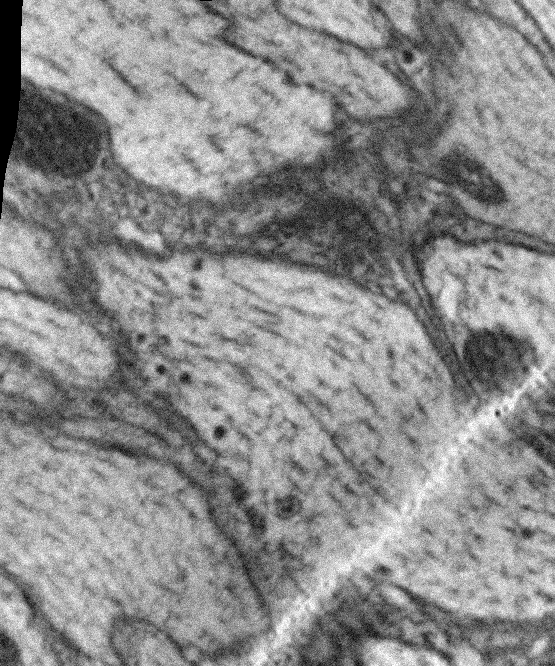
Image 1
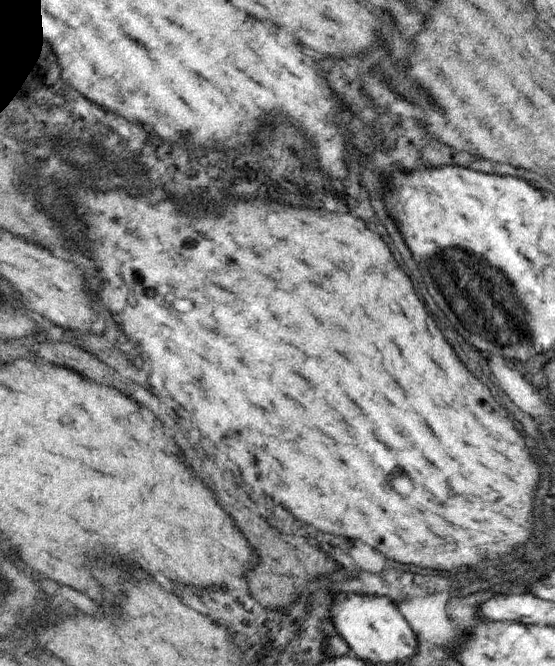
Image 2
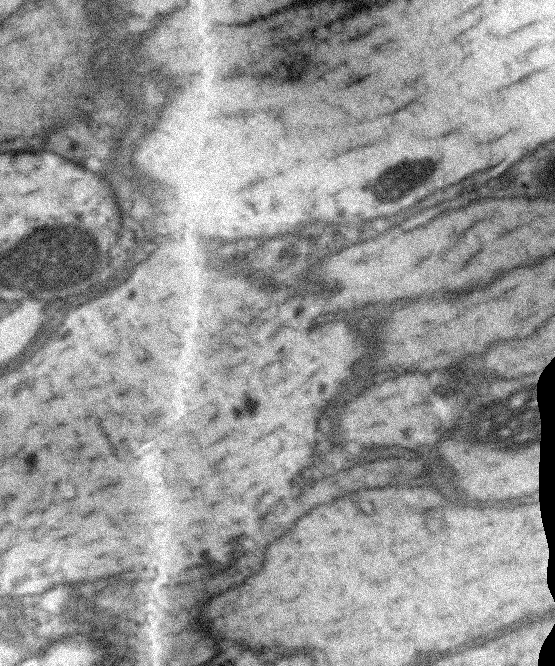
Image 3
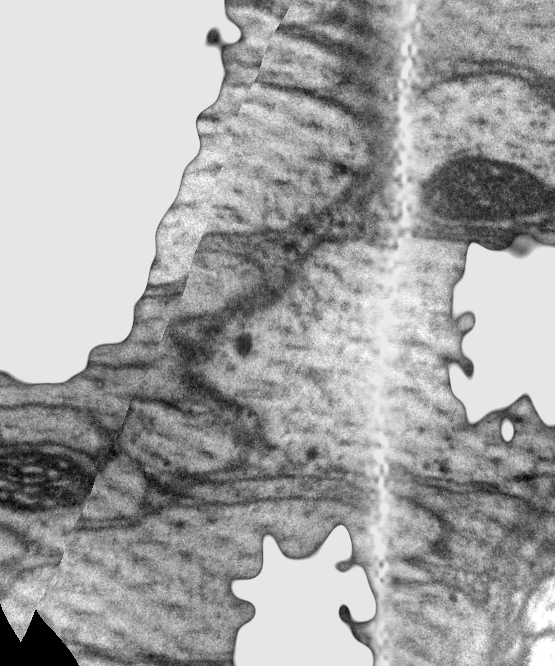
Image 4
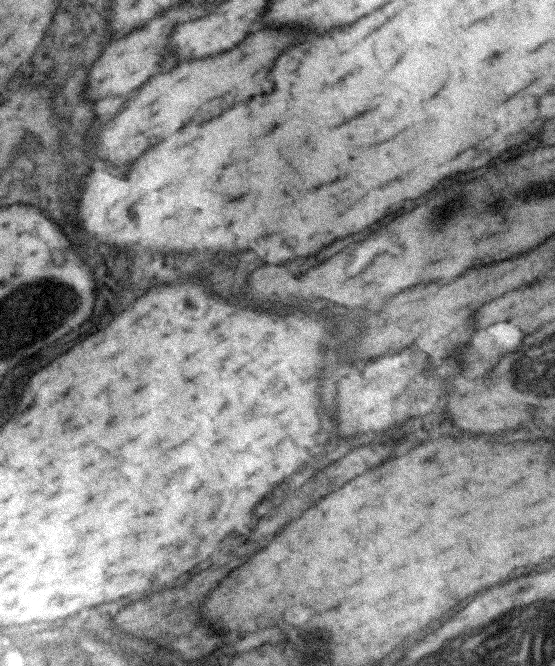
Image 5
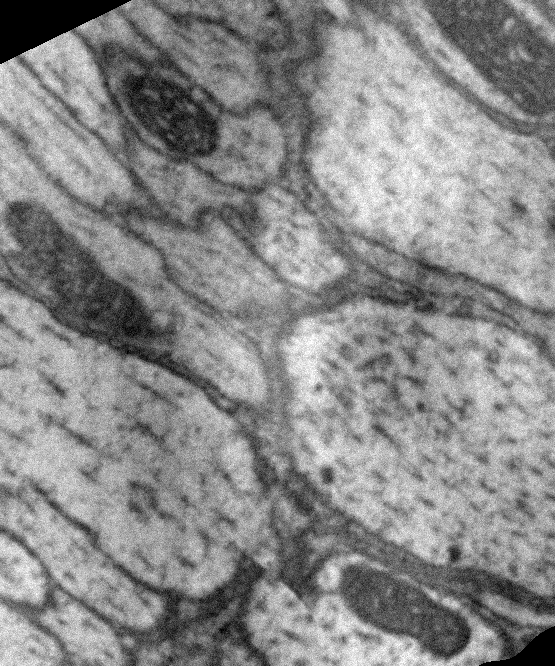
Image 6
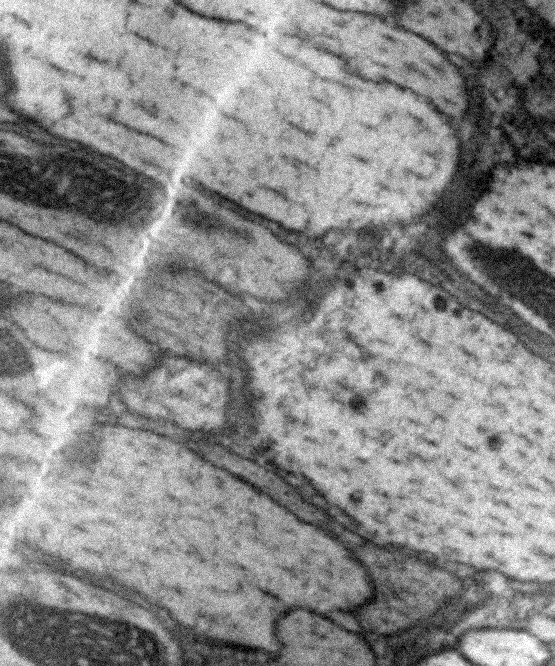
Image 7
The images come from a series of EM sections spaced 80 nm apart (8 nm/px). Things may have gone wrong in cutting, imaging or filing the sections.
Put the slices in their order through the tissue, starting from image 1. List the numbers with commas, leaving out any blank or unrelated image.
1, 2, 3, 4, 5, 6, 7

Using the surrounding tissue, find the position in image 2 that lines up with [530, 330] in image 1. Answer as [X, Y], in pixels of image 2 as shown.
[480, 240]

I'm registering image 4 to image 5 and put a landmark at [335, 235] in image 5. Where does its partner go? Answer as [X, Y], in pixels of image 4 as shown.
[210, 236]

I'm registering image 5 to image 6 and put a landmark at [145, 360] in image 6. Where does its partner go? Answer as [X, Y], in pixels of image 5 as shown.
[353, 229]

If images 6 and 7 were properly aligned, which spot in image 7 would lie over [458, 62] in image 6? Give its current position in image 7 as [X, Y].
[60, 591]

